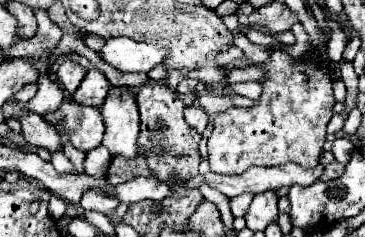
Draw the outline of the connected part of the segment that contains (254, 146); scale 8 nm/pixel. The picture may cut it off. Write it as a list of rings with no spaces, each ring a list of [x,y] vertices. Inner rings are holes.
[[[279,50],[273,52],[271,60],[267,64],[263,64],[261,68],[267,72],[267,80],[261,82],[263,84],[263,96],[259,98],[259,104],[251,106],[251,108],[229,108],[229,110],[217,114],[215,120],[213,120],[213,132],[209,136],[209,164],[211,164],[211,170],[215,174],[243,174],[251,166],[283,166],[287,162],[295,162],[295,164],[301,164],[305,168],[313,168],[315,164],[319,164],[319,156],[323,152],[323,142],[325,142],[325,128],[327,128],[327,124],[329,124],[329,120],[333,116],[331,108],[335,104],[333,88],[331,88],[333,80],[329,76],[329,72],[317,60],[295,60],[287,52],[279,52]]]

